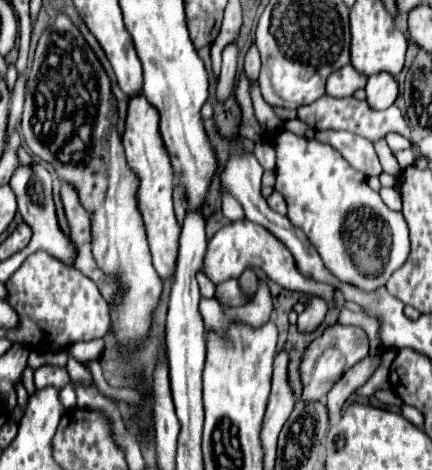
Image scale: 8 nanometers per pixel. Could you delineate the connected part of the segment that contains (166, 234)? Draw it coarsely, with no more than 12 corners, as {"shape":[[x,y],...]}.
{"shape":[[130,96],[122,136],[138,210],[162,280],[176,268],[174,170],[158,110]]}

